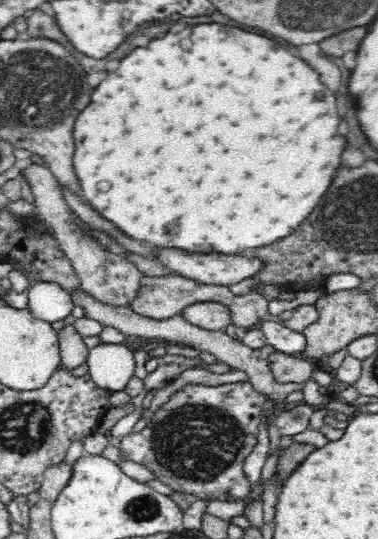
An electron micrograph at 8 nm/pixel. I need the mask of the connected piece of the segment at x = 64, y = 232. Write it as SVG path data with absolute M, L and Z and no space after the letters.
M31 162L23 164L22 175L29 182L33 192L36 215L52 230L59 247L79 278L79 288L96 297L100 302L117 307L128 307L140 288L144 275L126 256L118 256L105 250L94 236L90 235L88 224L84 223L64 199L62 187L45 164Z

